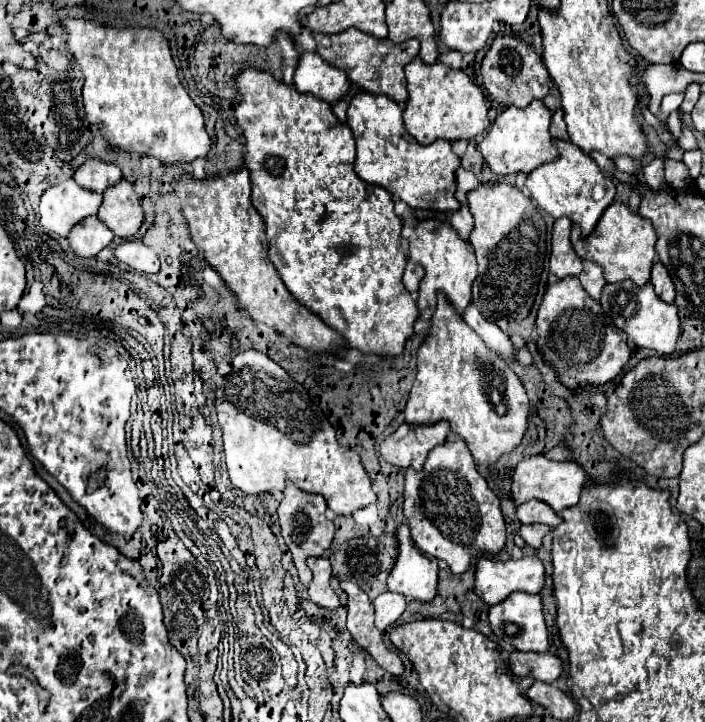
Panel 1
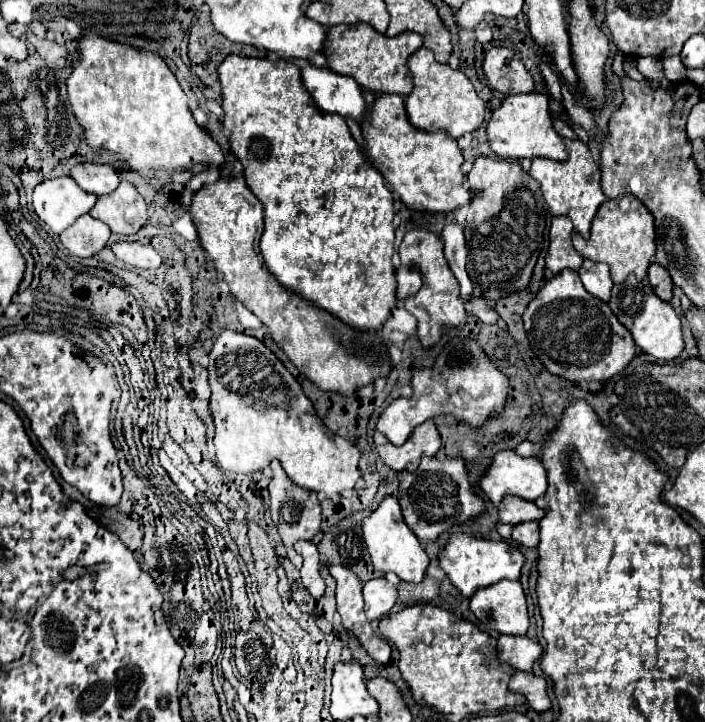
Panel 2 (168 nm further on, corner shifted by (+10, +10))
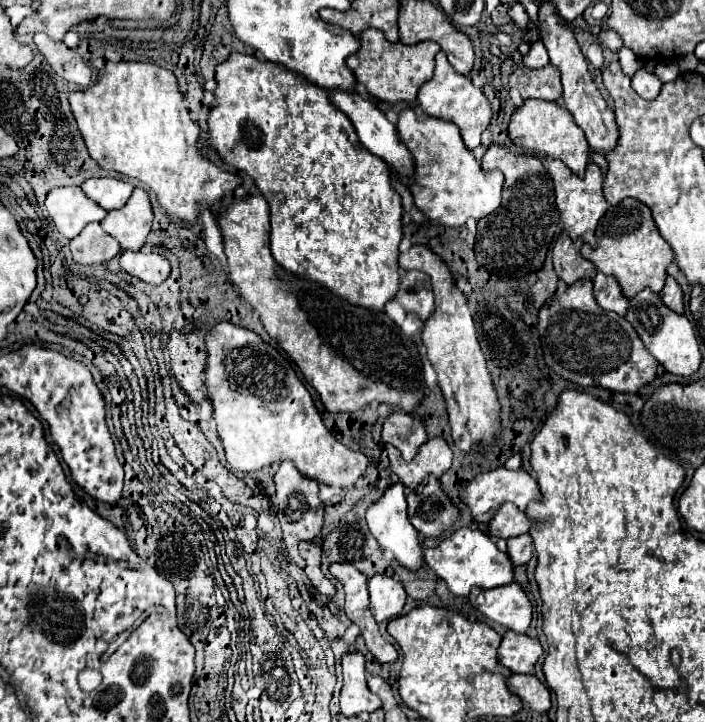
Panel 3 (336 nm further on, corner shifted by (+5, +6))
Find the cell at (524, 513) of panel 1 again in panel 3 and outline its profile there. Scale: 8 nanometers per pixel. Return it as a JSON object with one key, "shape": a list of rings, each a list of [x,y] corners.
{"shape":[[[507,502],[499,508],[495,518],[489,522],[489,532],[491,536],[513,538],[513,536],[529,532],[531,526],[533,526],[533,520],[525,512],[521,512],[517,506]]]}

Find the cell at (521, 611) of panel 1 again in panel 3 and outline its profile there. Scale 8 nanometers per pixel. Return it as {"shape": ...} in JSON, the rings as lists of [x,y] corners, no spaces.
{"shape":[[[517,582],[491,590],[475,588],[469,594],[469,602],[489,620],[505,626],[507,630],[525,634],[531,624],[531,602]]]}

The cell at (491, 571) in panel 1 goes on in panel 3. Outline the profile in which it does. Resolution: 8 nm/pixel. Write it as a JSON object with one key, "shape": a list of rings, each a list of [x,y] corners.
{"shape":[[[473,528],[455,530],[449,538],[441,540],[439,546],[427,548],[425,550],[425,564],[439,578],[443,578],[447,582],[449,590],[455,596],[469,596],[473,586],[497,588],[497,586],[511,584],[515,580],[513,562],[507,556],[507,552],[501,552],[487,534],[483,534],[481,530],[473,530]]]}

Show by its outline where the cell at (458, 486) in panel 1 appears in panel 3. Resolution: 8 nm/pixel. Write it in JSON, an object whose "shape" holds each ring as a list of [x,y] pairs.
{"shape":[[[429,476],[429,482],[421,490],[411,490],[407,504],[409,522],[425,538],[439,538],[461,514],[435,476]]]}

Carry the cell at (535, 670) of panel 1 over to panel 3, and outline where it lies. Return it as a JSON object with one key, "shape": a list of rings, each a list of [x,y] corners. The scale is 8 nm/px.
{"shape":[[[505,632],[499,646],[499,662],[517,674],[533,674],[535,662],[543,654],[539,640],[527,634]]]}

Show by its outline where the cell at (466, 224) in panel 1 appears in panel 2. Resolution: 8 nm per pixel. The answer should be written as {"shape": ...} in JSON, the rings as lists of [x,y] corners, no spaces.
{"shape":[[[448,224],[442,232],[442,238],[444,238],[444,254],[446,254],[446,260],[450,264],[450,270],[454,272],[458,284],[460,284],[460,292],[462,292],[462,298],[466,300],[472,292],[472,280],[466,272],[466,254],[468,254],[468,248],[466,248],[466,240],[464,240],[464,232],[462,232],[462,224]]]}

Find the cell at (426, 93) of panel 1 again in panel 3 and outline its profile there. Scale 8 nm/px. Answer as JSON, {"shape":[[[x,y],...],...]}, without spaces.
{"shape":[[[437,52],[435,56],[435,72],[433,78],[429,82],[425,82],[419,88],[419,96],[417,102],[421,106],[421,110],[433,118],[439,120],[447,120],[459,126],[463,142],[469,150],[477,148],[481,144],[481,132],[487,130],[489,122],[491,122],[491,106],[487,102],[487,98],[483,96],[483,92],[479,88],[475,88],[469,80],[469,76],[461,76],[453,70],[453,66],[449,66],[445,52]]]}

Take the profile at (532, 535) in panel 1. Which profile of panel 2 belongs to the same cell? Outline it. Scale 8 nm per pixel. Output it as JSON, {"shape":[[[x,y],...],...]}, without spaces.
{"shape":[[[524,522],[524,524],[512,528],[512,540],[524,548],[536,548],[538,540],[540,540],[538,534],[540,534],[538,522]]]}

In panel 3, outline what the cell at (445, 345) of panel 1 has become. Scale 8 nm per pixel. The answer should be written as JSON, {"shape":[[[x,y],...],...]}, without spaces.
{"shape":[[[403,410],[393,412],[383,422],[381,440],[385,444],[393,444],[395,448],[399,448],[403,458],[409,462],[415,456],[417,448],[427,442],[423,418],[419,418],[419,412],[411,412],[411,414],[405,414]]]}

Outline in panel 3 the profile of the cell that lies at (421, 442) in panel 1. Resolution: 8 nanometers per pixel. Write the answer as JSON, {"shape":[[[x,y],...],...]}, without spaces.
{"shape":[[[439,436],[429,438],[423,446],[419,446],[419,450],[411,462],[405,462],[401,458],[401,452],[391,444],[385,444],[385,450],[389,452],[389,462],[391,462],[389,468],[409,488],[417,488],[421,482],[425,482],[425,478],[429,474],[441,478],[441,474],[445,474],[449,470],[451,458],[453,458],[451,448]]]}

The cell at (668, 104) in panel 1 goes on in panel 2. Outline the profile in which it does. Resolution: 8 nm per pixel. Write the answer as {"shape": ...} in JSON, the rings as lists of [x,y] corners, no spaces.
{"shape":[[[638,58],[636,60],[636,68],[640,70],[640,74],[644,78],[650,78],[650,80],[658,80],[664,76],[662,72],[662,60],[660,58]]]}

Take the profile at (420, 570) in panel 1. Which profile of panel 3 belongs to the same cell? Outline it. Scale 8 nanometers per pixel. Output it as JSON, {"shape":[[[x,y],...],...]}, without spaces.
{"shape":[[[395,484],[391,488],[387,488],[387,492],[381,496],[379,502],[375,502],[369,510],[367,510],[367,526],[373,534],[373,538],[379,542],[381,550],[389,552],[393,556],[393,560],[397,560],[405,570],[417,572],[419,568],[423,568],[423,548],[419,542],[419,532],[411,526],[409,518],[407,518],[407,502],[405,502],[405,488],[403,484]]]}

